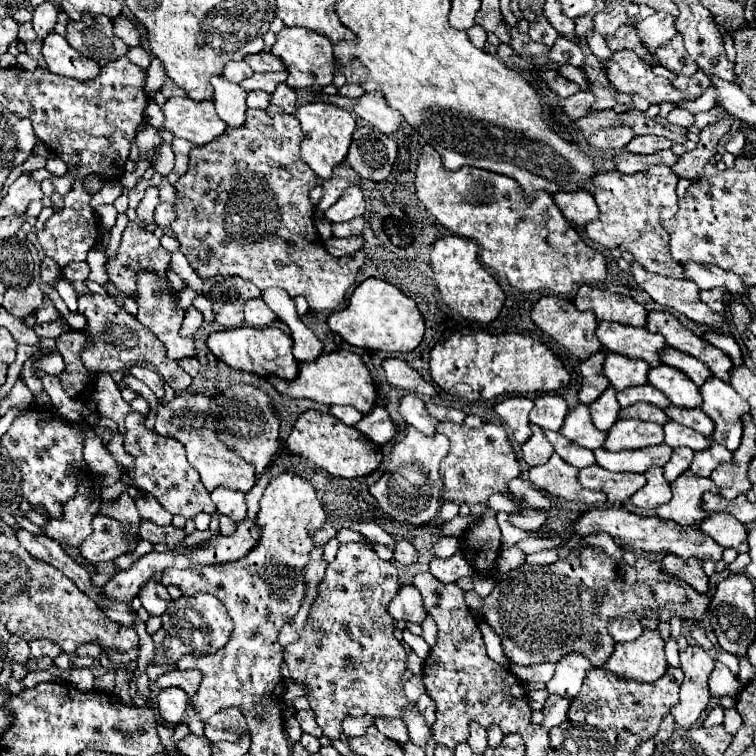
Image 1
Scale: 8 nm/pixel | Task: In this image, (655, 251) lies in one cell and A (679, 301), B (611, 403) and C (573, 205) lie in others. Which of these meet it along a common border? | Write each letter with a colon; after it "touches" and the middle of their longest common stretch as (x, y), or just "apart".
A: touches (656, 272)
B: apart
C: touches (597, 208)

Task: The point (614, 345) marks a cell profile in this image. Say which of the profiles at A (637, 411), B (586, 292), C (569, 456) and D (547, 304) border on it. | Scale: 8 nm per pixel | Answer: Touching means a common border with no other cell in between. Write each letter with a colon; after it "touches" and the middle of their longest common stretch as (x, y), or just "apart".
A: apart
B: touches (620, 323)
C: apart
D: touches (597, 337)

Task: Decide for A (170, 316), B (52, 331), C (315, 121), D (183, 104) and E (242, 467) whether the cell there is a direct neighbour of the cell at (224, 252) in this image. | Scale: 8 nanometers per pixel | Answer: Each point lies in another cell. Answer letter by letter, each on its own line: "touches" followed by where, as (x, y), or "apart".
A: apart
B: apart
C: touches (300, 150)
D: touches (211, 141)
E: apart

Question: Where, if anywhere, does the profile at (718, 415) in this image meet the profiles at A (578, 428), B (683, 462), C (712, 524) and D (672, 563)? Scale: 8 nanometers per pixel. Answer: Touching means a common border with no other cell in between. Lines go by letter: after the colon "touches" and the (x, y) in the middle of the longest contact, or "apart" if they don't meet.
A: apart
B: apart
C: apart
D: apart

